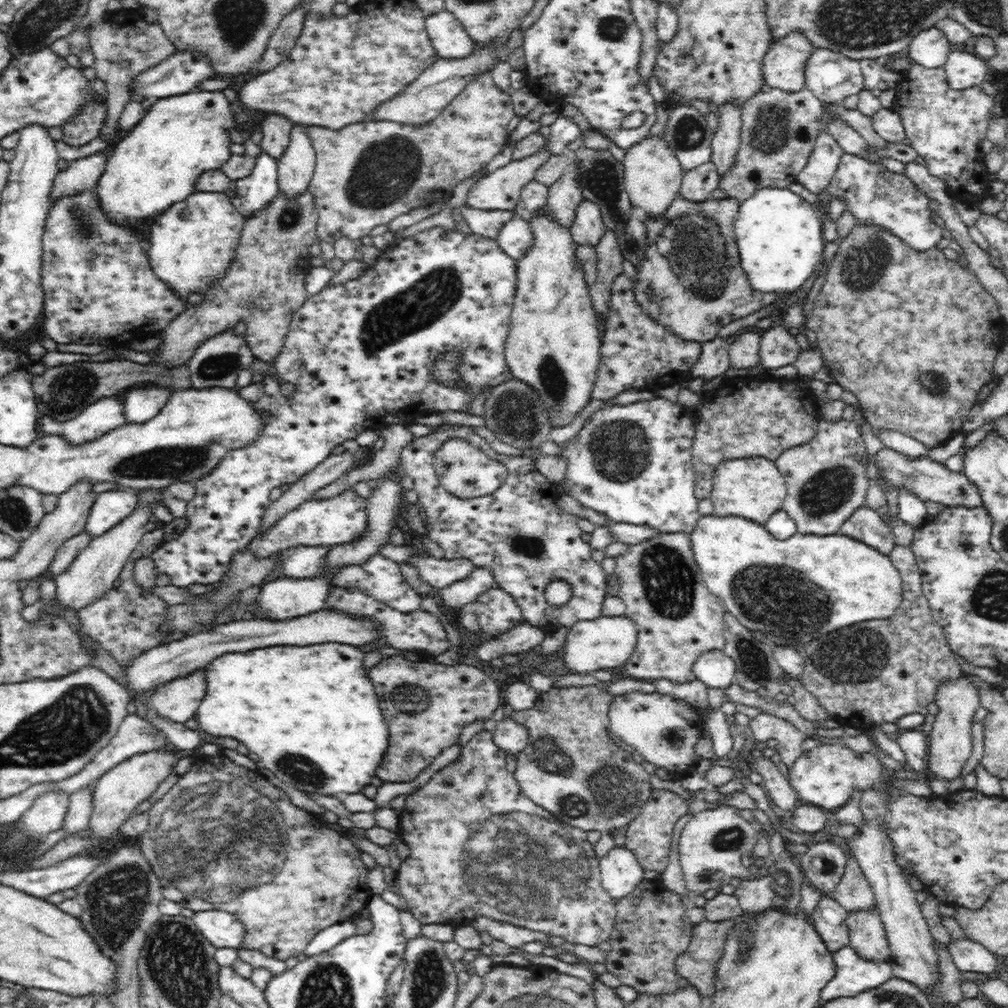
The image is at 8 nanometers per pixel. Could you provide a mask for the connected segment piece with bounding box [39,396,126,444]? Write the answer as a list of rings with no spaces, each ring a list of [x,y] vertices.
[[[103,398],[81,410],[70,420],[58,420],[50,415],[41,416],[40,433],[62,435],[69,443],[81,444],[99,439],[108,431],[126,423],[126,406],[120,398]]]

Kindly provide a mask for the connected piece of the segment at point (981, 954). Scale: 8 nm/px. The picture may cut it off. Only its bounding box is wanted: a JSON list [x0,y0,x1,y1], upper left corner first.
[945,937,998,975]

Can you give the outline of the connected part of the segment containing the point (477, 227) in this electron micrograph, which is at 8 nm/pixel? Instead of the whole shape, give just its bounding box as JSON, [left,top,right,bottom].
[460,207,515,239]

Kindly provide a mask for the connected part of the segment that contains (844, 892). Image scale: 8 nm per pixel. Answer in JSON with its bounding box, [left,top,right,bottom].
[831,856,876,913]

